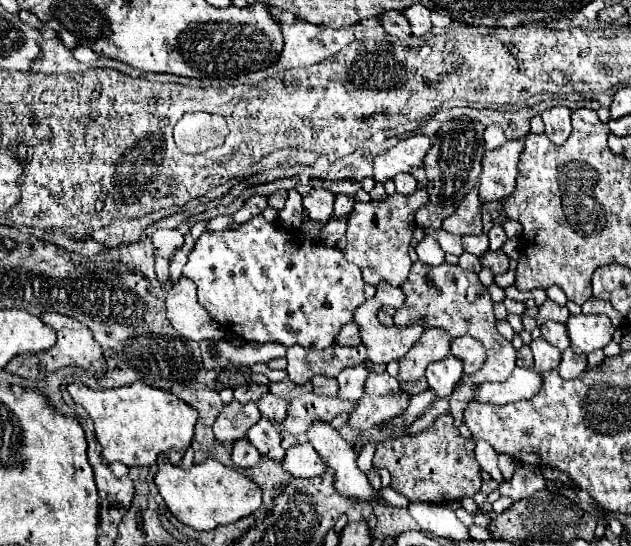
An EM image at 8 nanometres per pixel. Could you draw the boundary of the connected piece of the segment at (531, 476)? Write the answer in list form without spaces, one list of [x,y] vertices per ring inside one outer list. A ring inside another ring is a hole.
[[[520,464],[514,472],[514,476],[506,482],[500,484],[500,494],[502,496],[508,496],[512,498],[514,502],[516,500],[522,500],[522,498],[528,498],[532,496],[534,492],[540,492],[544,490],[546,484],[544,484],[544,476],[542,476],[542,470],[538,466],[528,466],[528,464]]]

